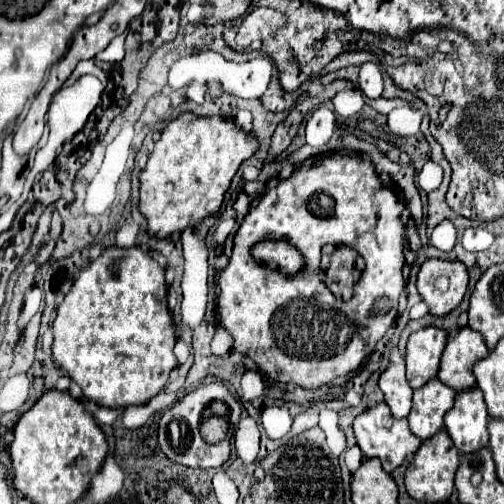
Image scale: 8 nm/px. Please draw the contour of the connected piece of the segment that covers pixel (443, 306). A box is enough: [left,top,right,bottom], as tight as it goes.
[417,259,469,315]

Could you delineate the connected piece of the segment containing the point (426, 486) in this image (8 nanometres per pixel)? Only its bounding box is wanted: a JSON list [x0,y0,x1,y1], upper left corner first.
[405,431,459,503]

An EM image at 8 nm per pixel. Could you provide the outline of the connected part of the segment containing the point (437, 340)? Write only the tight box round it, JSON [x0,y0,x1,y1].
[407,327,447,389]

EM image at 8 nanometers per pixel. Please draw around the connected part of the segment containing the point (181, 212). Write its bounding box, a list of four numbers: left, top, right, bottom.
[139,113,257,239]

